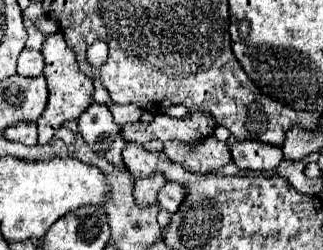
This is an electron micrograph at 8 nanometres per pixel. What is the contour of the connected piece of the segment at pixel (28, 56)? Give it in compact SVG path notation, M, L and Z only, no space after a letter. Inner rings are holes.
M22 50L18 58L18 74L20 76L42 76L44 72L44 56L40 50Z

